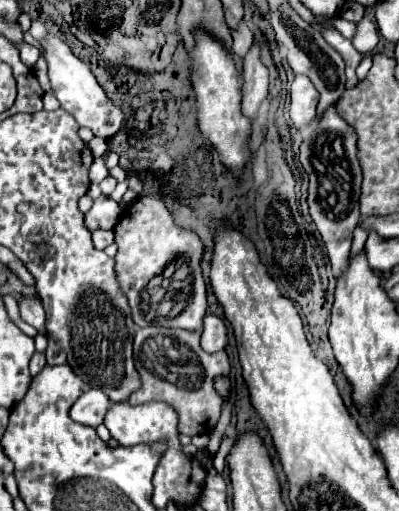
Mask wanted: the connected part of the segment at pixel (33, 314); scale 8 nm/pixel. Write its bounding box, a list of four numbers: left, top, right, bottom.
[18,296,46,334]

